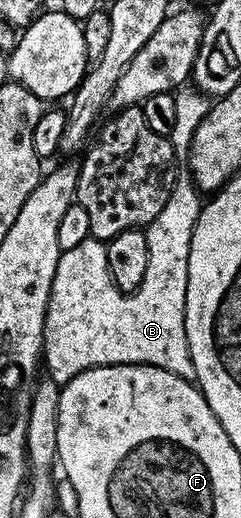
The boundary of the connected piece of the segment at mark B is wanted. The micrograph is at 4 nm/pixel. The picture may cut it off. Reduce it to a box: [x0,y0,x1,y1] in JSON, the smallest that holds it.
[42,175,202,386]

